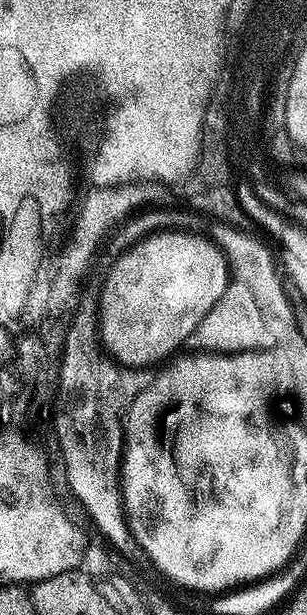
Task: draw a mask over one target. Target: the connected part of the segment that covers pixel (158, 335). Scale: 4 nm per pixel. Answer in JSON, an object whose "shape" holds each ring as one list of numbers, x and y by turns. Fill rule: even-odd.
{"shape":[[156,231,116,258,99,297,99,338,115,361,132,369,159,366,163,357,171,358,171,353,185,344,203,316,222,298,230,282,228,258,215,241,204,237,200,231]]}

